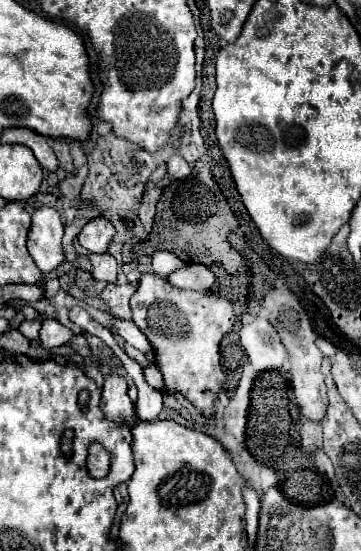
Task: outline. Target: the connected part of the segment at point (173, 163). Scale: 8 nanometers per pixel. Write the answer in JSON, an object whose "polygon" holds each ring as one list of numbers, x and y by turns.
{"polygon":[[172,155,168,161,168,175,174,179,184,179,190,175,190,165,184,161,184,157,180,155]]}

